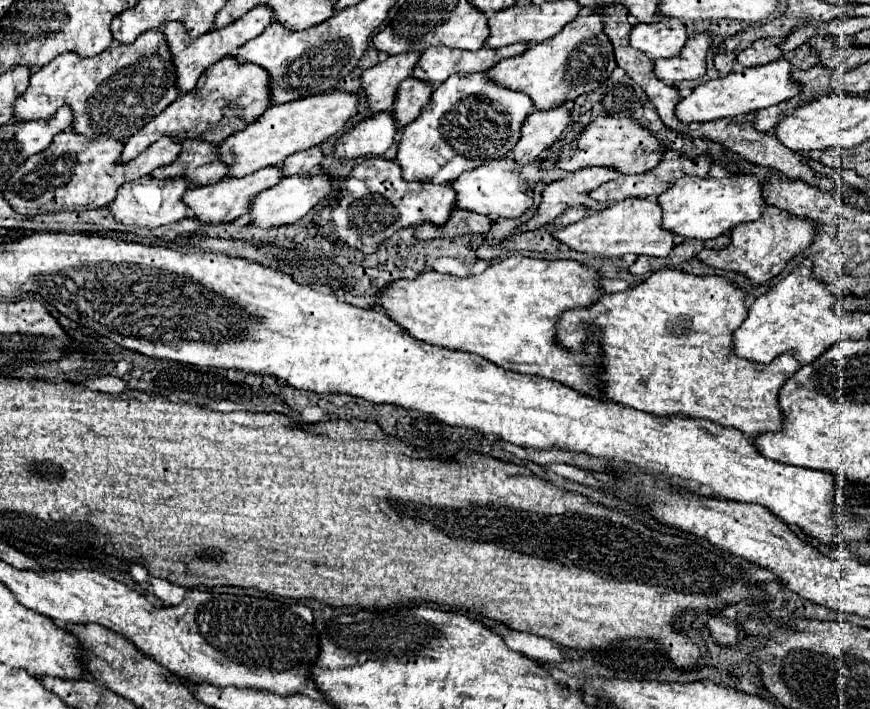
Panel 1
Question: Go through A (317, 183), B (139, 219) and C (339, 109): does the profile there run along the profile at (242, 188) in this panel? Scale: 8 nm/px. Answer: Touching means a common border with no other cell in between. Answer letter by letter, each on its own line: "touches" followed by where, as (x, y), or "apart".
A: touches (264, 191)
B: touches (186, 203)
C: touches (254, 171)

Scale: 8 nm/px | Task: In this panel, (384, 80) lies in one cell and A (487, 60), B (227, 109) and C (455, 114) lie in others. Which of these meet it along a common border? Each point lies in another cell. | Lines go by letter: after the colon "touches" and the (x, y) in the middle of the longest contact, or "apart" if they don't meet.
A: touches (416, 63)
B: apart
C: apart

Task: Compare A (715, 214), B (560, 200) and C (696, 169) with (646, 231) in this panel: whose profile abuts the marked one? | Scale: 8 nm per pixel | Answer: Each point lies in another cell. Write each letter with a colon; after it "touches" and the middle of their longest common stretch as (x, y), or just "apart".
A: touches (662, 218)
B: touches (601, 209)
C: touches (634, 197)

